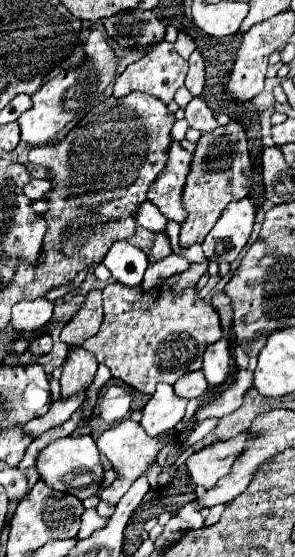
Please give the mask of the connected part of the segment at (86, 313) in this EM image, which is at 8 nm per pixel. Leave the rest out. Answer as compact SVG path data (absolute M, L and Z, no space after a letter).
M91 289L85 295L83 305L79 311L73 315L73 319L63 327L61 331L61 341L79 347L85 339L93 337L99 331L99 325L103 321L103 307L101 307L101 291Z

